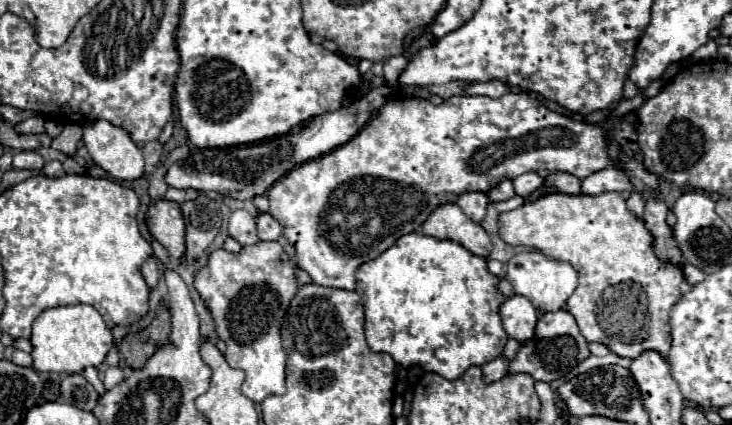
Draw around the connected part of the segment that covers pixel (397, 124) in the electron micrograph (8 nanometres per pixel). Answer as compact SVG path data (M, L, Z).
M509 92L497 100L487 98L487 96L453 96L443 100L439 106L431 104L429 100L423 98L395 98L389 104L385 104L377 116L359 130L359 134L355 134L349 142L345 142L343 146L315 158L315 160L307 160L299 166L295 166L291 172L287 172L281 180L277 180L271 190L269 190L269 200L271 200L271 208L269 214L283 226L283 234L289 240L289 244L293 244L295 248L295 256L297 256L297 264L301 270L305 270L311 280L319 286L329 286L329 288L343 288L343 290L355 290L355 270L365 262L365 260L373 260L377 258L381 252L385 252L393 242L397 242L403 234L409 232L417 232L421 228L421 224L427 220L427 216L431 214L431 210L435 210L441 204L447 202L455 202L459 194L463 192L487 192L489 188L493 188L495 184L499 184L501 180L509 178L517 178L525 172L539 172L539 170L547 170L547 172L569 172L577 178L587 178L593 172L599 172L607 166L615 166L615 160L611 160L609 152L609 138L607 132L601 130L599 126L593 124L585 124L585 122L577 122L571 120L567 116L561 116L557 112L551 112L549 108L545 108L543 104L539 104L535 98L527 96L527 92Z

